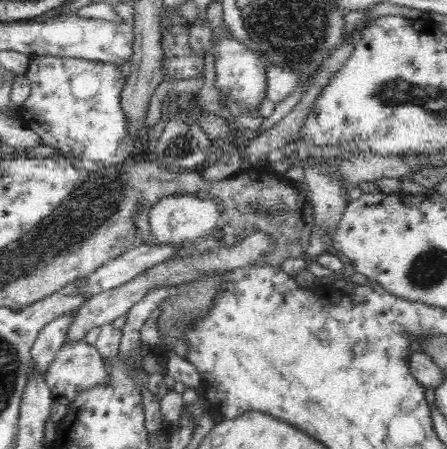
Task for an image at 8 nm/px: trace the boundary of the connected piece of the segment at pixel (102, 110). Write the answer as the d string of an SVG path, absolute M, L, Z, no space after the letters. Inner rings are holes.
M39 55L29 58L27 78L31 94L17 110L17 117L26 129L33 130L47 143L53 143L63 154L76 160L102 161L106 165L120 163L134 155L134 139L128 134L128 121L121 106L121 93L126 83L126 73L112 62L92 61L82 58Z

